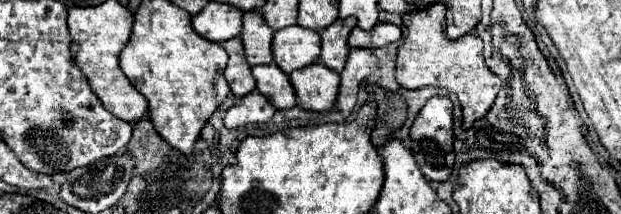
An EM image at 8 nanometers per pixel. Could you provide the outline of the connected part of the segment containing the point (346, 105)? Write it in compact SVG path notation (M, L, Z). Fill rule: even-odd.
M351 49L345 69L341 71L341 87L337 95L337 109L343 117L349 117L355 101L359 83L377 69L377 57L369 49Z

